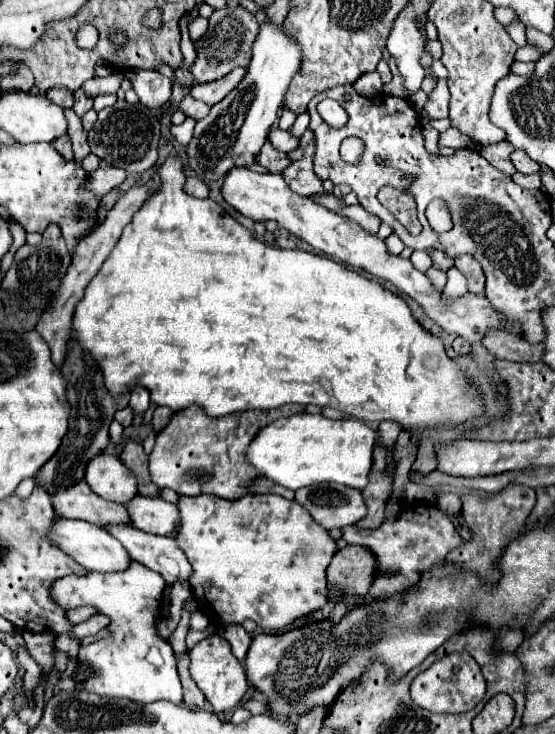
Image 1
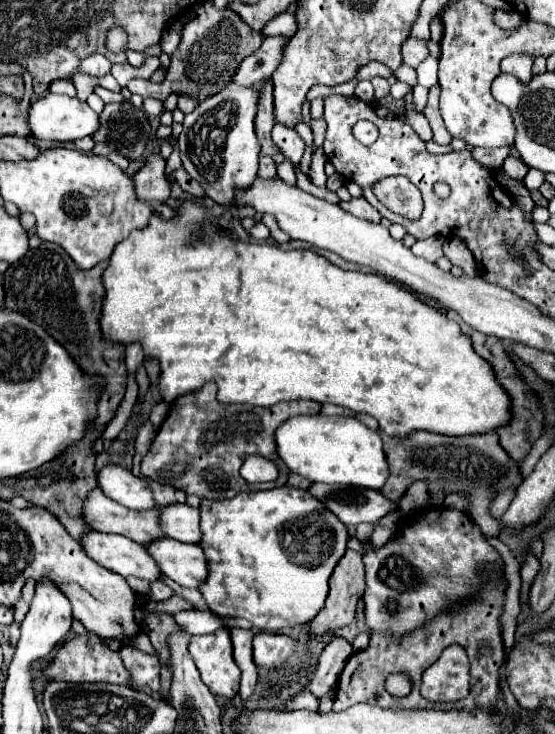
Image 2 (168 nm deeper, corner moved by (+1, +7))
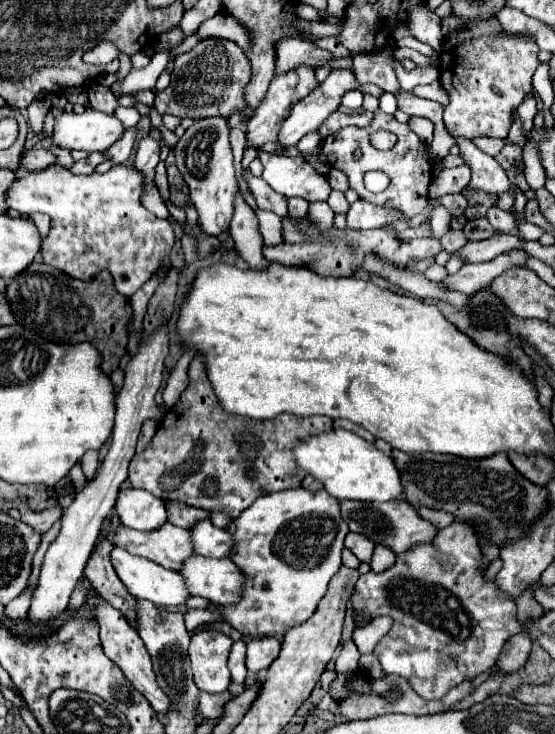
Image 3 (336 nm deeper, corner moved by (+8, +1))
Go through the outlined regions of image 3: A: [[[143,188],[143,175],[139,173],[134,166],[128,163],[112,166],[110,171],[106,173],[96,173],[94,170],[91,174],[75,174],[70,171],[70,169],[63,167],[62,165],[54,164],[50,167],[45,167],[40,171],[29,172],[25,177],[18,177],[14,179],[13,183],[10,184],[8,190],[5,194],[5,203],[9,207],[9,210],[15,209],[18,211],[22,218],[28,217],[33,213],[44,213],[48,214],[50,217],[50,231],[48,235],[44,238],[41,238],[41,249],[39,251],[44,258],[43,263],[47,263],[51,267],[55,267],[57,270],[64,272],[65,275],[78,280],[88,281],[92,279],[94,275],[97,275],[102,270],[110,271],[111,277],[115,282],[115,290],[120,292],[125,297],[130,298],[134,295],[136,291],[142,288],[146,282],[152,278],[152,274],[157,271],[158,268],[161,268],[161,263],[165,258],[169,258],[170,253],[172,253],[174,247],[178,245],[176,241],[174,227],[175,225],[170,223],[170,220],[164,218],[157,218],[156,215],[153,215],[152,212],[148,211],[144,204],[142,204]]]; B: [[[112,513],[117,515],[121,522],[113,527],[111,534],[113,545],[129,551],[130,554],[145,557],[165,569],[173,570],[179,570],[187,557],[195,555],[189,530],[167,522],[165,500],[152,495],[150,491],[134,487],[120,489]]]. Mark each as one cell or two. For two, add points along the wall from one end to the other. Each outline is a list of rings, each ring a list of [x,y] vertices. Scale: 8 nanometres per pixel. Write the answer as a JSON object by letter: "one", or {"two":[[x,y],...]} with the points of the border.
{"A":"one","B":{"two":[[166,522],[152,530],[138,530],[123,523],[121,524]]}}

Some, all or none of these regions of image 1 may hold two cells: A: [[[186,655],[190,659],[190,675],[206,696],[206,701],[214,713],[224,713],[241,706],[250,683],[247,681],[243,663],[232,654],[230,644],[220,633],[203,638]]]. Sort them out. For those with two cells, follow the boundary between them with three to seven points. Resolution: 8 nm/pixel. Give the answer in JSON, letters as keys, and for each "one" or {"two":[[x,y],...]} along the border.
{"A":"one"}

